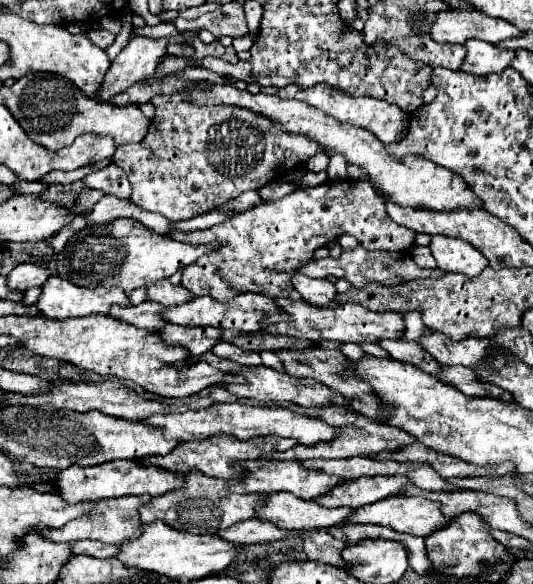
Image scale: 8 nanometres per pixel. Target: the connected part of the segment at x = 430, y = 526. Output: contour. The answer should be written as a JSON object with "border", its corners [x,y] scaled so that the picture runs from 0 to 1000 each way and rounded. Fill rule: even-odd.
{"border":[[[734,849],[700,863],[689,863],[681,870],[662,873],[662,884],[655,887],[655,894],[685,894],[685,897],[715,897],[715,901],[734,901],[745,911],[764,911],[775,918],[794,918],[801,921],[801,914],[812,914],[816,908],[831,908],[827,901],[842,901],[846,887],[831,884],[824,873],[824,860],[809,860],[801,853],[790,849]]]}

